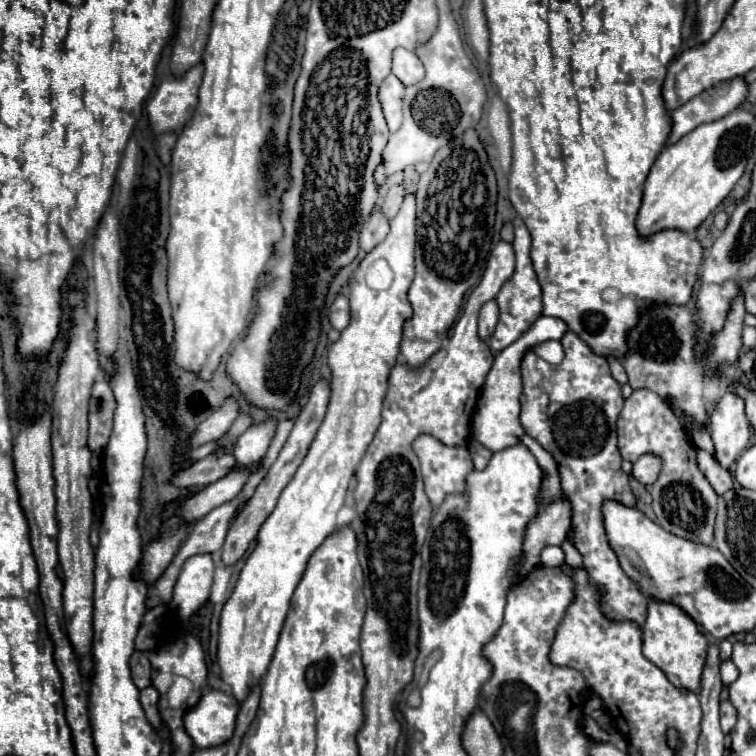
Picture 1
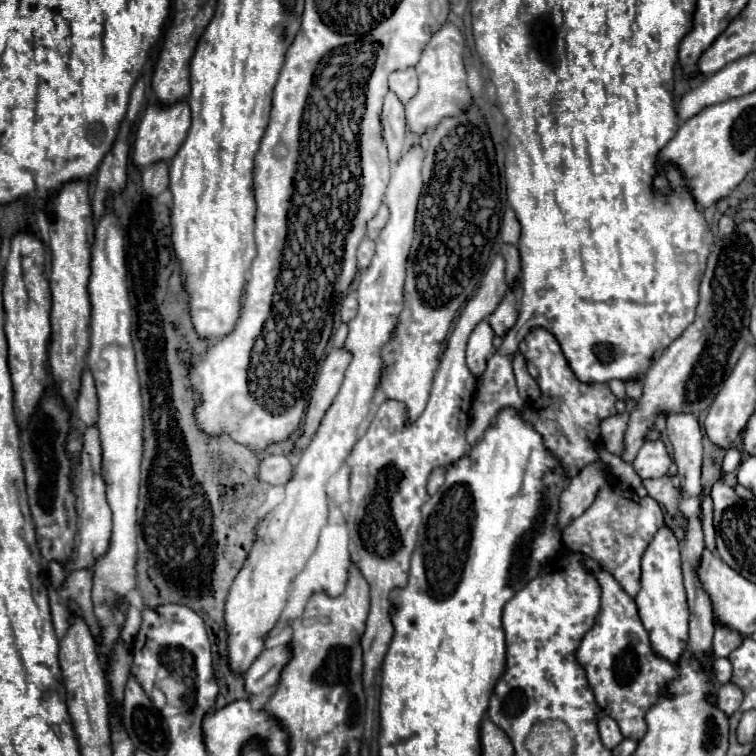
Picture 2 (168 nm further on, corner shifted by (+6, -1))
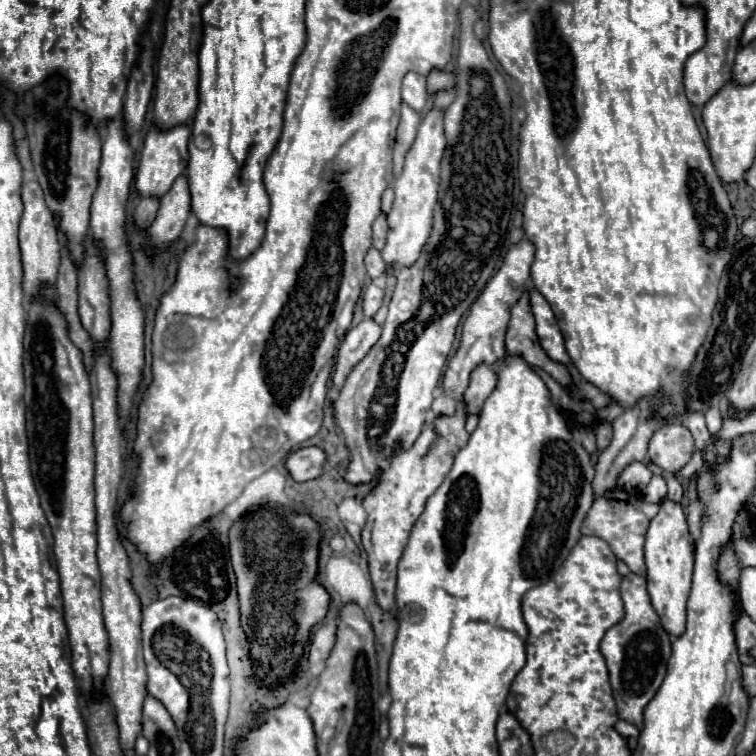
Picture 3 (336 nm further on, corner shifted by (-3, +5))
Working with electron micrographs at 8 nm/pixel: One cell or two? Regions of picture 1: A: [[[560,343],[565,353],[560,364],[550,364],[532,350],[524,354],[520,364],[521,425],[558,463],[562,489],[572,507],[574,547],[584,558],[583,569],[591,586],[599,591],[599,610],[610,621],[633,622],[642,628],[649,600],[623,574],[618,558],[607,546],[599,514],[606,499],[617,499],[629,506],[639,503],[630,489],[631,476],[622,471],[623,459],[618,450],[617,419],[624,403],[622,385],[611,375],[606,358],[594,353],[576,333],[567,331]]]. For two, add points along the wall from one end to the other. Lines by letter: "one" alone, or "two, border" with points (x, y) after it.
A: one

